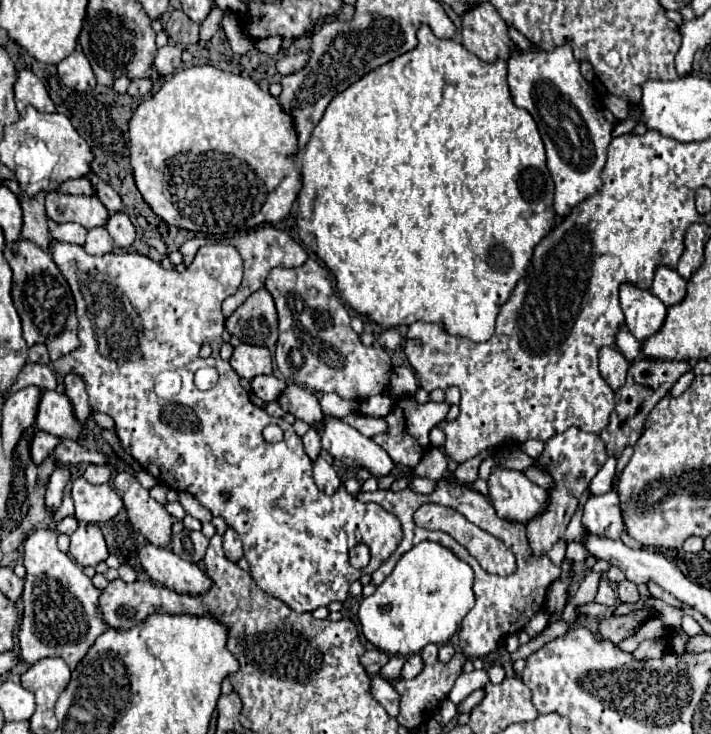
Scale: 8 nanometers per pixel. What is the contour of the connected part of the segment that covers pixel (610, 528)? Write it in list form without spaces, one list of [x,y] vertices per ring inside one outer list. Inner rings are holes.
[[[612,489],[610,493],[598,495],[598,497],[592,495],[584,503],[582,523],[590,535],[620,539],[622,515],[620,515],[620,505],[618,505],[618,495],[615,489]]]

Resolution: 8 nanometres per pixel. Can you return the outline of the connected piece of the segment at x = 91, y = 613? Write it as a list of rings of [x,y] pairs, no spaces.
[[[36,529],[24,541],[26,579],[22,593],[24,611],[18,627],[20,659],[32,665],[42,657],[60,657],[70,669],[76,669],[108,625],[98,607],[102,589],[94,587],[82,567],[56,547],[56,537],[52,529]]]

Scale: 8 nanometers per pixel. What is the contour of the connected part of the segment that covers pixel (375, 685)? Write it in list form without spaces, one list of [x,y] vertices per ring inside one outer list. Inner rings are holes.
[[[372,675],[372,697],[376,697],[376,701],[380,701],[380,705],[386,709],[386,713],[390,717],[398,715],[398,701],[400,695],[396,693],[396,689],[382,679],[380,675]]]

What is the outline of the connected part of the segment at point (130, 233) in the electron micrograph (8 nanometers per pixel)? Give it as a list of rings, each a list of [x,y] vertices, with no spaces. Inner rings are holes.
[[[110,213],[110,219],[106,223],[106,229],[110,233],[110,237],[114,239],[116,247],[130,247],[136,239],[136,229],[132,225],[132,221],[128,219],[126,213]]]

